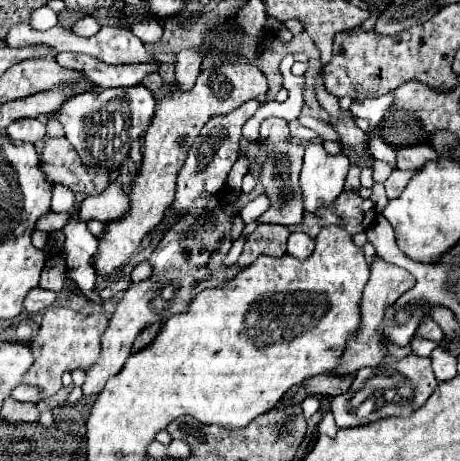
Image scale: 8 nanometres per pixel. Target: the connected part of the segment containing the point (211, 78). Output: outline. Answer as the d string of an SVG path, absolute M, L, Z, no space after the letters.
M253 64L229 66L225 74L203 72L197 78L197 84L189 92L177 92L177 88L157 104L155 116L143 136L143 162L139 174L133 176L129 188L129 212L123 218L111 220L105 224L103 234L97 236L99 246L91 258L91 266L97 276L111 276L117 272L125 260L137 250L145 234L149 234L159 222L165 208L173 202L177 174L185 162L185 156L199 136L201 128L219 114L229 114L239 108L243 102L257 98L267 92L267 78Z

